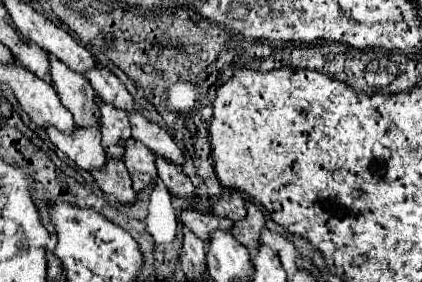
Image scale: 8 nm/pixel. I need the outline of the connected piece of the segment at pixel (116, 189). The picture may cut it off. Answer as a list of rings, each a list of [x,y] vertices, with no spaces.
[[[109,159],[109,165],[103,171],[97,171],[95,175],[97,185],[101,191],[109,197],[113,197],[121,205],[133,205],[137,201],[137,193],[133,191],[131,175],[123,161]]]

